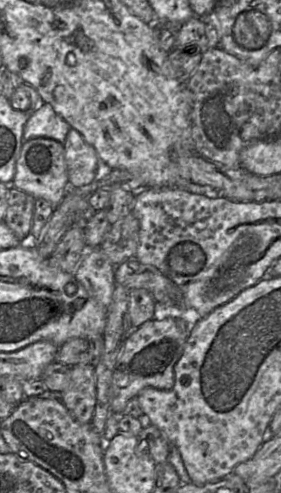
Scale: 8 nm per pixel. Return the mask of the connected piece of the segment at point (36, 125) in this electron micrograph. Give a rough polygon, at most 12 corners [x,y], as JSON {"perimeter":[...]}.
{"perimeter":[[44,103],[27,120],[23,139],[63,143],[70,125]]}

